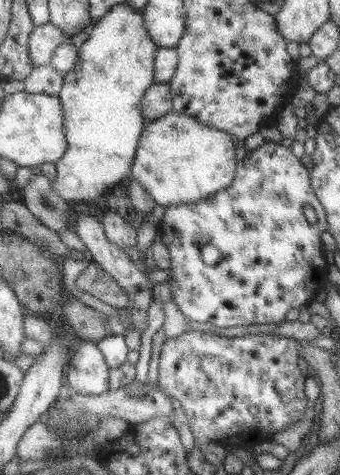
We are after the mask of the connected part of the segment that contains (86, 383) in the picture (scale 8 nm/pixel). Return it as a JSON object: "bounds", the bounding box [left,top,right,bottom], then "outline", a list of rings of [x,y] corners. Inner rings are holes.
{"bounds":[67,338,109,395],"outline":[[[74,338],[74,355],[67,367],[67,383],[80,395],[108,390],[109,366],[95,342]]]}

